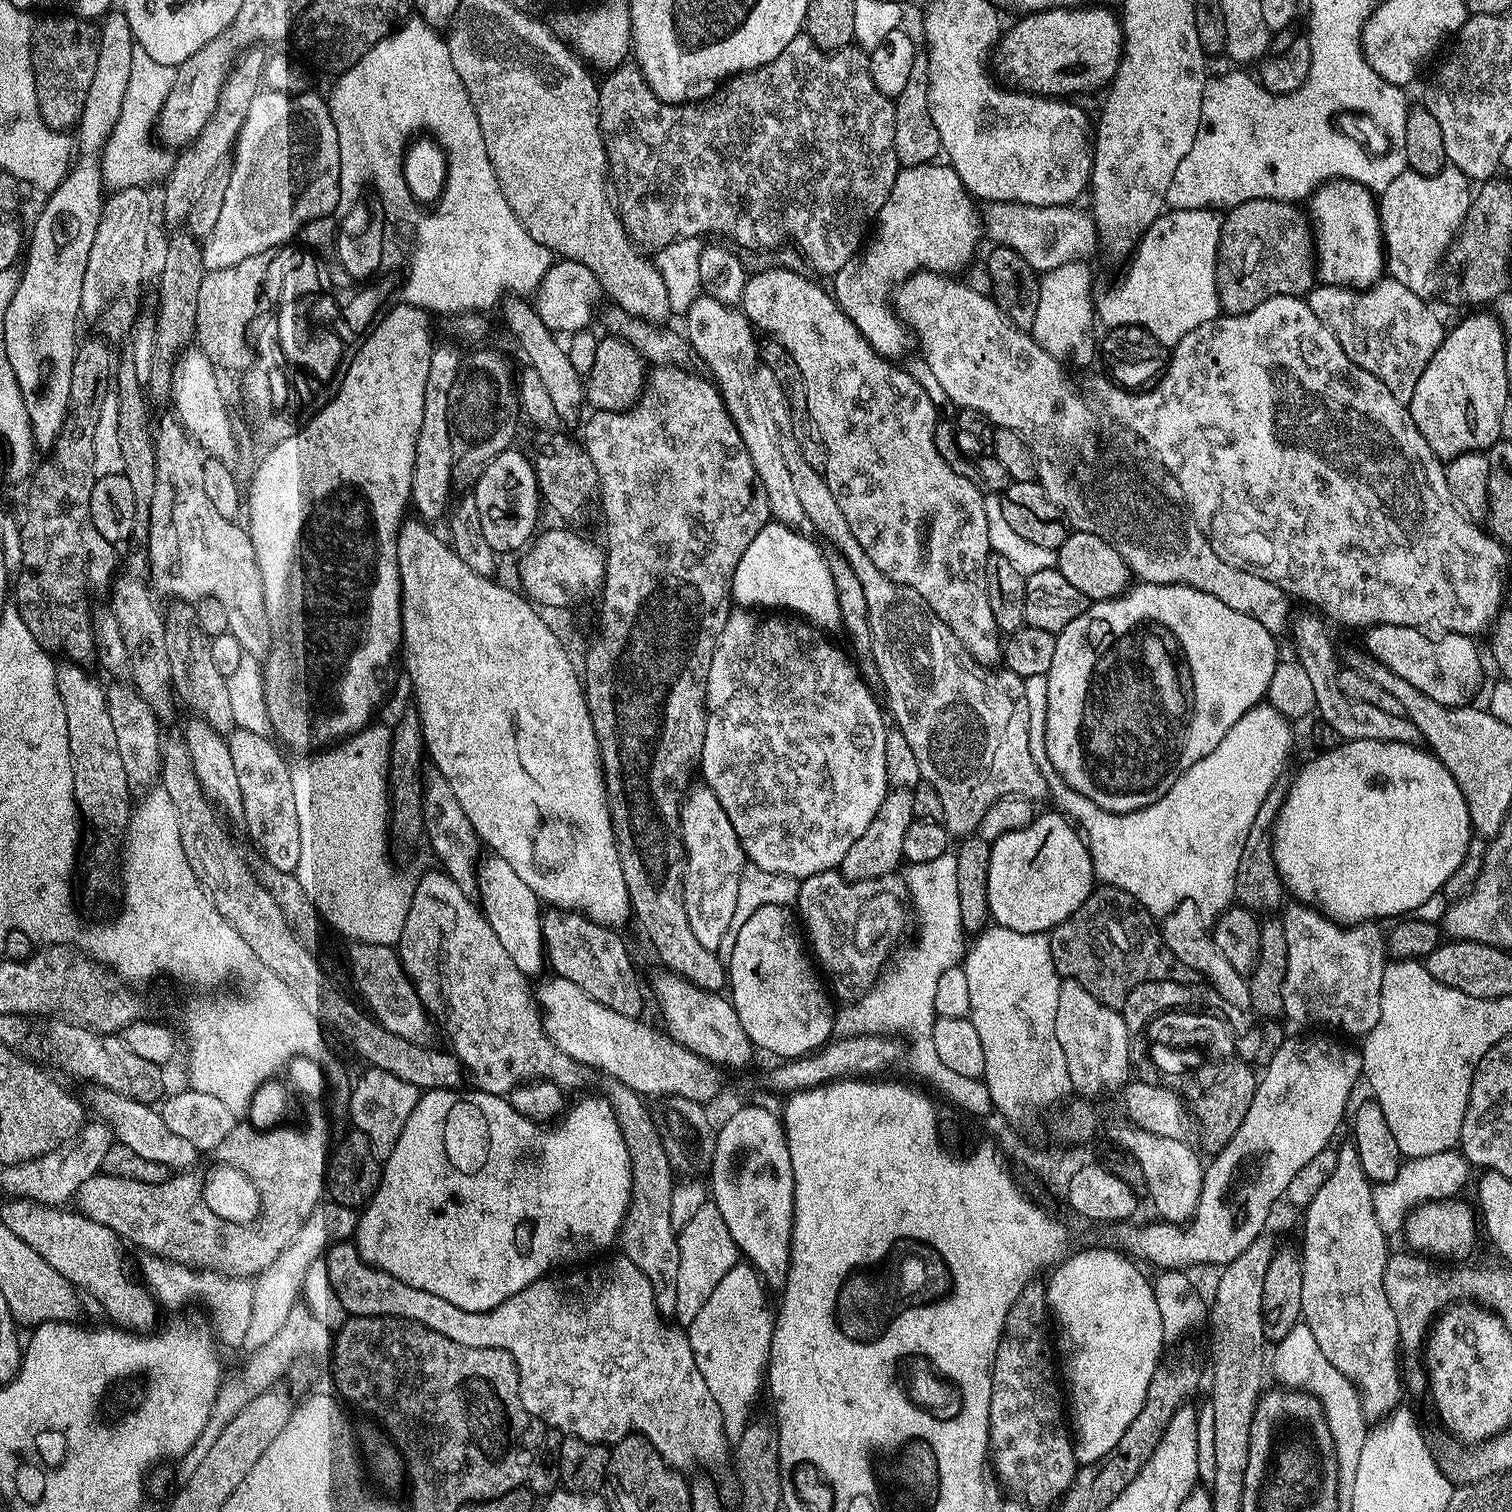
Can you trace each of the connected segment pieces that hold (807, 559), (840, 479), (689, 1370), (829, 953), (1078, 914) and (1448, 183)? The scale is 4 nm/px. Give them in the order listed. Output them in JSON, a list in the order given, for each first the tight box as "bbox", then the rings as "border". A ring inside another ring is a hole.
[{"bbox":[732,522,842,630],"border":[[[770,522],[758,530],[754,542],[746,546],[746,554],[742,554],[732,575],[732,600],[748,610],[763,605],[768,610],[793,608],[796,611],[793,613],[821,630],[839,629],[842,623],[832,565],[829,557],[824,557],[823,550],[804,534],[779,522]]]},{"bbox":[740,268,1002,666],"border":[[[764,268],[761,272],[753,271],[746,282],[746,290],[740,299],[742,311],[757,329],[765,328],[767,335],[771,339],[782,342],[786,350],[794,358],[798,370],[802,370],[802,378],[806,382],[806,402],[812,415],[812,421],[818,426],[818,430],[824,439],[824,445],[828,451],[826,466],[822,469],[824,481],[830,486],[830,494],[834,494],[834,502],[838,502],[842,515],[846,518],[846,526],[850,526],[850,534],[858,538],[858,549],[878,570],[887,571],[889,575],[897,580],[908,581],[908,584],[915,584],[916,588],[921,588],[932,601],[932,609],[944,616],[944,619],[951,621],[950,628],[956,629],[960,638],[964,640],[972,652],[979,656],[980,660],[985,660],[988,666],[996,666],[1002,660],[1002,633],[998,622],[994,622],[994,614],[990,611],[990,598],[986,594],[986,562],[992,552],[990,538],[988,537],[988,523],[986,522],[986,506],[984,505],[985,493],[980,485],[974,483],[970,478],[958,474],[942,458],[934,446],[934,430],[938,423],[938,405],[932,401],[930,394],[922,388],[916,381],[907,367],[899,368],[899,363],[886,360],[879,356],[872,349],[870,342],[850,322],[848,315],[836,304],[836,297],[832,295],[827,287],[815,284],[808,276],[803,276],[800,272],[795,272],[792,268]],[[976,619],[977,628],[972,628],[970,620]]]},{"bbox":[326,1242,730,1472],"border":[[[352,1242],[332,1244],[326,1252],[326,1261],[330,1286],[334,1288],[334,1293],[341,1300],[342,1306],[348,1314],[354,1316],[396,1316],[400,1320],[416,1320],[422,1326],[426,1326],[454,1342],[458,1342],[462,1346],[501,1348],[509,1352],[514,1358],[516,1369],[520,1375],[522,1406],[526,1406],[528,1413],[547,1425],[549,1429],[561,1434],[567,1434],[569,1437],[577,1440],[585,1440],[595,1444],[607,1444],[609,1446],[615,1444],[617,1440],[621,1440],[625,1434],[639,1434],[645,1436],[658,1450],[658,1454],[664,1457],[665,1462],[671,1464],[677,1470],[692,1468],[696,1463],[700,1463],[704,1468],[709,1468],[712,1472],[726,1467],[727,1464],[729,1467],[730,1441],[724,1432],[722,1410],[718,1410],[718,1402],[714,1402],[714,1394],[710,1394],[710,1389],[706,1387],[706,1378],[702,1378],[702,1370],[698,1370],[698,1362],[694,1362],[694,1354],[690,1350],[687,1331],[683,1327],[676,1326],[671,1336],[660,1325],[662,1317],[656,1309],[654,1290],[650,1286],[650,1278],[646,1278],[646,1274],[642,1274],[642,1270],[638,1270],[638,1266],[634,1266],[634,1262],[630,1262],[627,1256],[623,1254],[617,1256],[617,1260],[606,1261],[600,1269],[584,1268],[581,1272],[568,1272],[565,1276],[556,1276],[557,1274],[543,1276],[542,1279],[536,1280],[530,1286],[526,1286],[526,1290],[506,1298],[506,1302],[494,1306],[494,1310],[489,1312],[458,1310],[458,1306],[446,1302],[446,1298],[438,1298],[438,1294],[426,1294],[426,1290],[418,1290],[414,1286],[406,1286],[406,1282],[398,1282],[398,1278],[386,1274],[381,1268],[374,1267],[373,1264],[366,1263],[360,1256],[358,1249],[356,1249],[355,1243]]]},{"bbox":[795,870,910,1002],"border":[[[833,870],[805,876],[800,880],[800,893],[795,907],[798,909],[798,919],[806,933],[807,943],[831,991],[837,997],[840,995],[844,1002],[858,1001],[872,989],[876,979],[889,963],[890,957],[897,951],[896,943],[908,924],[908,916],[910,920],[908,887],[903,875],[900,874],[879,876],[869,880],[848,880],[840,871]]]},{"bbox":[1048,886,1174,1010],"border":[[[1107,886],[1093,887],[1090,898],[1066,918],[1057,928],[1052,929],[1048,936],[1050,954],[1054,958],[1054,966],[1061,978],[1076,980],[1098,1002],[1120,1010],[1123,1009],[1126,998],[1134,986],[1145,984],[1151,980],[1169,979],[1171,968],[1174,968],[1172,952],[1164,945],[1165,937],[1156,929],[1157,921],[1151,912],[1146,911],[1138,901],[1126,890]]]},{"bbox":[1378,166,1474,298],"border":[[[1446,166],[1433,176],[1423,176],[1406,170],[1402,174],[1398,174],[1398,178],[1394,178],[1394,182],[1387,184],[1378,196],[1387,275],[1393,280],[1402,282],[1402,286],[1406,286],[1406,290],[1414,290],[1414,294],[1425,298],[1432,298],[1439,288],[1441,291],[1440,264],[1442,268],[1456,237],[1460,235],[1460,229],[1464,227],[1464,219],[1472,205],[1473,195],[1474,188],[1468,176],[1462,174],[1462,170],[1451,166]]]}]

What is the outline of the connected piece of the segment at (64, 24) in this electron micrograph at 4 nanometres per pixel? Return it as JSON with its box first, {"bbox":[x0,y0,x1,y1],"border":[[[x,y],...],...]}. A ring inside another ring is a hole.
{"bbox":[32,14,99,130],"border":[[[71,14],[52,16],[35,25],[32,30],[32,65],[36,75],[36,101],[40,107],[42,118],[54,130],[68,130],[80,121],[80,115],[86,103],[90,82],[93,81],[94,68],[97,65],[99,50],[98,28],[91,19]]]}

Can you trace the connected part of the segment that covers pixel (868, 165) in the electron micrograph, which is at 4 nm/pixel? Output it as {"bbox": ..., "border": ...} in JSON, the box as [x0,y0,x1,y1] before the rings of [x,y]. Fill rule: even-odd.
{"bbox":[599,34,902,274],"border":[[[801,34],[774,58],[772,64],[758,66],[749,72],[731,77],[707,100],[686,104],[666,104],[653,96],[650,86],[644,81],[640,65],[625,62],[607,73],[605,80],[599,81],[600,89],[600,133],[604,135],[604,145],[608,151],[608,171],[614,181],[614,203],[620,220],[632,241],[641,249],[655,254],[660,249],[678,242],[682,238],[700,238],[703,232],[725,232],[732,240],[737,240],[744,248],[776,248],[787,240],[796,240],[800,252],[820,272],[835,274],[850,262],[850,258],[861,251],[866,233],[876,216],[882,210],[886,198],[902,167],[894,150],[894,114],[896,105],[889,97],[874,86],[870,74],[869,53],[859,46],[849,46],[836,52],[824,52],[817,48],[807,34]]]}

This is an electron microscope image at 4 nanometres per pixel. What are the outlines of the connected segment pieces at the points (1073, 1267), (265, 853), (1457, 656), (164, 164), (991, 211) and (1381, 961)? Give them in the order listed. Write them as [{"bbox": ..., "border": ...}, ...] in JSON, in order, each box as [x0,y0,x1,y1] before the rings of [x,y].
[{"bbox":[1044,1246,1166,1466],"border":[[[1106,1246],[1075,1252],[1065,1256],[1051,1269],[1049,1276],[1052,1277],[1046,1280],[1044,1293],[1050,1320],[1054,1325],[1054,1348],[1062,1369],[1062,1380],[1066,1388],[1068,1383],[1072,1391],[1070,1420],[1074,1425],[1076,1462],[1083,1466],[1095,1465],[1104,1455],[1109,1454],[1122,1434],[1129,1429],[1130,1422],[1137,1417],[1146,1400],[1150,1380],[1161,1363],[1160,1351],[1164,1348],[1166,1337],[1154,1298],[1152,1280],[1144,1277],[1129,1257]]]},{"bbox":[227,727,302,873],"border":[[[233,727],[227,733],[230,759],[234,761],[234,770],[238,774],[238,787],[242,790],[244,807],[243,823],[252,831],[252,840],[260,847],[260,856],[273,872],[295,873],[298,857],[302,855],[302,834],[298,834],[298,809],[294,807],[294,786],[290,782],[292,769],[289,761],[271,744],[268,736],[254,734],[254,730]]]},{"bbox":[1364,624,1484,708],"border":[[[1378,624],[1367,629],[1364,644],[1367,655],[1384,664],[1390,671],[1406,678],[1412,686],[1418,686],[1434,702],[1442,702],[1451,708],[1471,705],[1484,680],[1484,664],[1480,661],[1477,641],[1471,636],[1441,635],[1431,640],[1427,631],[1393,624]]]},{"bbox":[101,46,175,189],"border":[[[138,46],[134,48],[130,80],[122,101],[122,110],[101,156],[101,174],[109,189],[144,188],[155,180],[163,181],[171,172],[173,153],[154,143],[154,129],[162,110],[162,102],[166,102],[166,94],[170,94],[170,86],[174,86],[175,77],[175,68],[162,62],[154,62],[154,58],[146,54],[146,50]]]},{"bbox":[982,202,1098,274],"border":[[[992,202],[983,209],[982,228],[993,241],[993,245],[1014,250],[1023,258],[1037,274],[1052,274],[1057,270],[1064,270],[1071,260],[1080,260],[1088,256],[1098,246],[1098,231],[1096,221],[1091,211],[1084,212],[1080,206],[1059,204],[1058,206],[1026,206],[1025,204],[1011,204],[1010,202]]]},{"bbox":[1282,904,1386,1038],"border":[[[1290,904],[1282,912],[1288,950],[1283,1015],[1296,1024],[1317,1024],[1357,1038],[1367,1036],[1382,1014],[1386,936],[1382,928],[1380,932],[1381,925],[1341,924],[1307,904]]]}]

